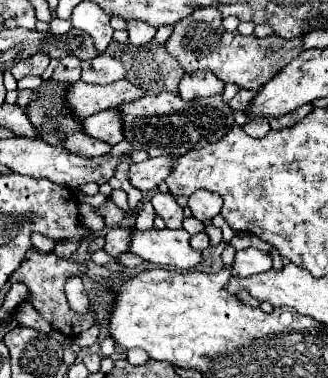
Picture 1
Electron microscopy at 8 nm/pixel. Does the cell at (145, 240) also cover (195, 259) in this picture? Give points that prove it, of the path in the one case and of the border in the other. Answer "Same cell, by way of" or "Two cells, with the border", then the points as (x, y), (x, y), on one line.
Same cell, by way of (159, 249)

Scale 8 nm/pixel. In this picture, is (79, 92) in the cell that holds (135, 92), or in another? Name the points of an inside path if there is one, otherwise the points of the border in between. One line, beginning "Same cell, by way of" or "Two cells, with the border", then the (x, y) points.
Same cell, by way of (107, 95)

